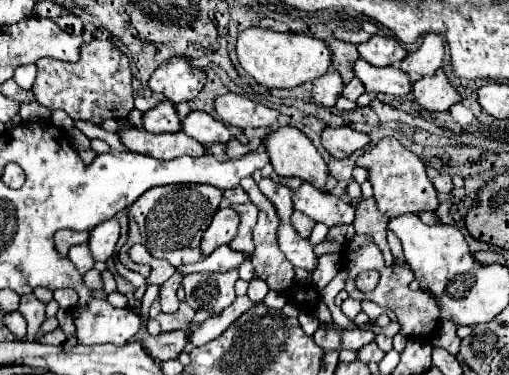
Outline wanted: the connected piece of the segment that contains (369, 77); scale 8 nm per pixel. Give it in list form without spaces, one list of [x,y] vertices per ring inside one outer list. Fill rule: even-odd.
[[[363,59],[353,63],[355,77],[365,85],[365,91],[373,93],[389,93],[389,95],[405,95],[411,93],[411,81],[407,73],[397,67],[373,67]]]

